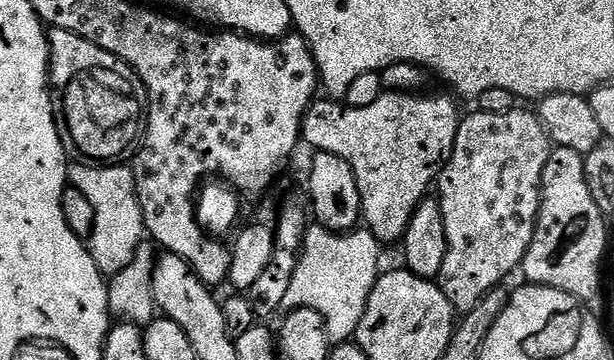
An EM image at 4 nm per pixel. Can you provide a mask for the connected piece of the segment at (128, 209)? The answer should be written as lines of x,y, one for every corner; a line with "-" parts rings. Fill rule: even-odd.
126,164
122,165
77,165
67,166
67,180
70,188
81,191
93,206
93,231
89,238
89,248
93,263
102,271
104,278
110,279
134,258
140,244
145,241
143,212
137,199
134,172

